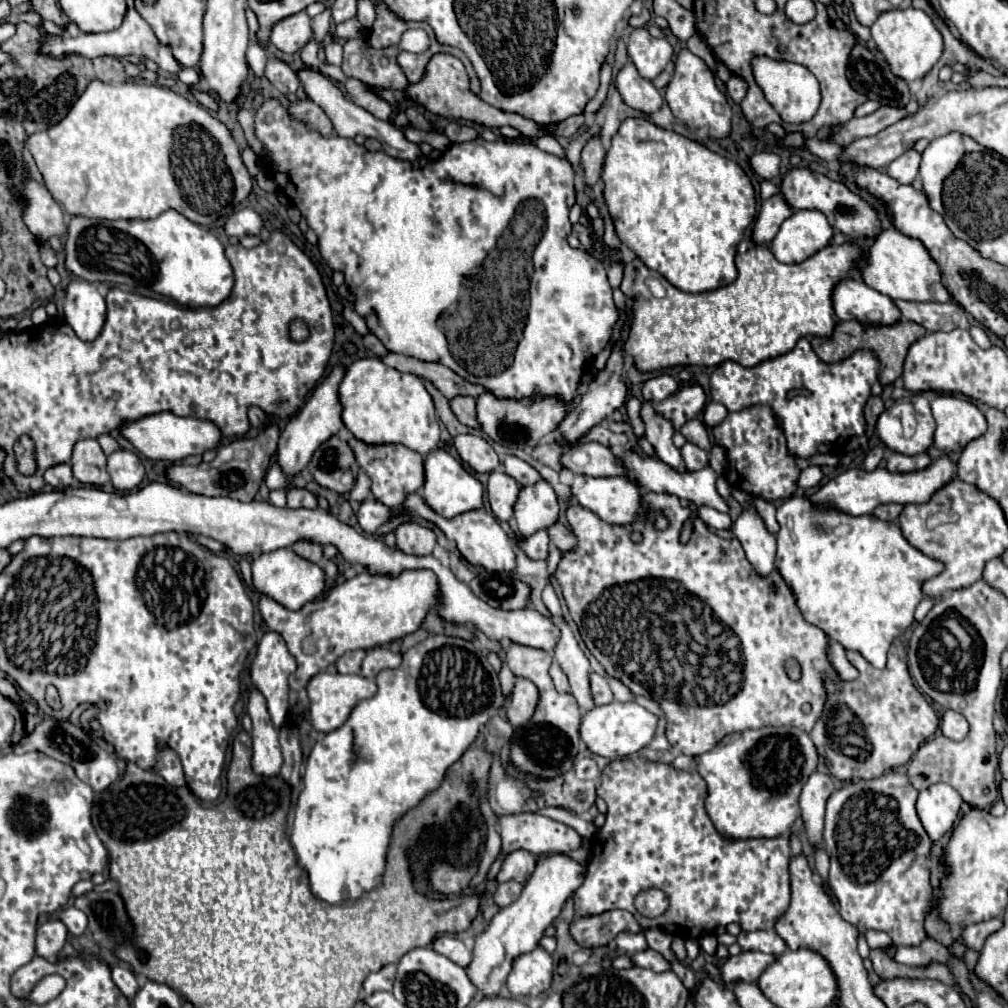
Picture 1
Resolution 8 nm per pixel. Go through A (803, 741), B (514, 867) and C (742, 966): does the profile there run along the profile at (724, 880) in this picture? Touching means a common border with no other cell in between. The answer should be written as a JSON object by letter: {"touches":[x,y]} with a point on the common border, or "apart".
{"A":{"touches":[713,822]},"B":"apart","C":"apart"}

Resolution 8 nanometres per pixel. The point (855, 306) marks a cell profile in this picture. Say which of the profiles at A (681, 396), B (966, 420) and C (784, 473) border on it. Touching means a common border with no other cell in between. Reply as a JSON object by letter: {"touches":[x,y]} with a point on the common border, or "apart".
{"A":"apart","B":"apart","C":"apart"}

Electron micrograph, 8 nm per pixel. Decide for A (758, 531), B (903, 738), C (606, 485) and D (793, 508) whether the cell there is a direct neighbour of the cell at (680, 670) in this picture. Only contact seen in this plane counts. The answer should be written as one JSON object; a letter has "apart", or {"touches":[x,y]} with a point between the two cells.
{"A":{"touches":[749,560]},"B":{"touches":[824,705]},"C":{"touches":[607,521]},"D":{"touches":[799,608]}}

